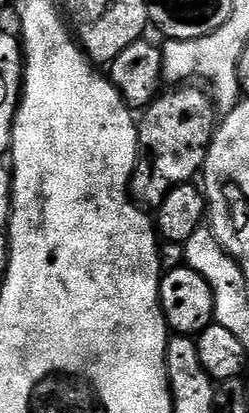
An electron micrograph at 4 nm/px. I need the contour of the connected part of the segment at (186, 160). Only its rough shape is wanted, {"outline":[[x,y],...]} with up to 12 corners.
{"outline":[[182,83],[138,121],[130,196],[158,210],[193,182],[216,128],[214,98]]}

